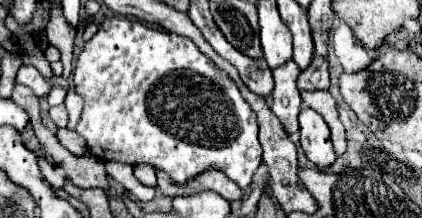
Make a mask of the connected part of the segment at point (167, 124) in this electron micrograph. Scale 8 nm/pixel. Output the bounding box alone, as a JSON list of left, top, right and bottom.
[74,16,262,190]

